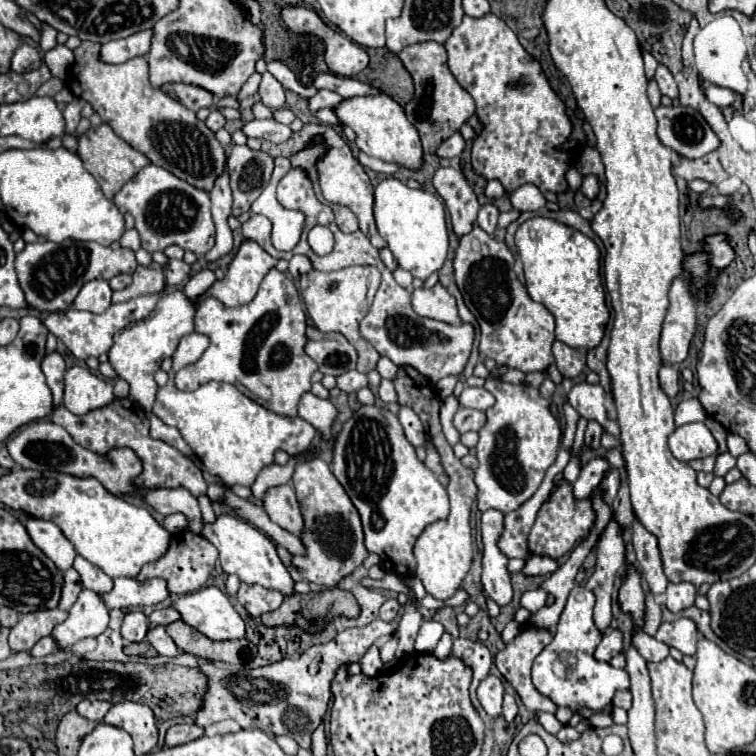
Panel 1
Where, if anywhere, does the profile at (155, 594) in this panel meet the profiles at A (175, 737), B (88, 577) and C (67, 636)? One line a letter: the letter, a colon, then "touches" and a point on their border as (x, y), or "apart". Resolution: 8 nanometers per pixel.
A: apart
B: touches (108, 588)
C: touches (103, 602)

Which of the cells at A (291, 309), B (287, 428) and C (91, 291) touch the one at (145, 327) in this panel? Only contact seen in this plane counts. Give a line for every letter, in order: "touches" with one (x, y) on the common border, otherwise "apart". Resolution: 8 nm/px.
A: touches (194, 320)
B: touches (179, 341)
C: apart

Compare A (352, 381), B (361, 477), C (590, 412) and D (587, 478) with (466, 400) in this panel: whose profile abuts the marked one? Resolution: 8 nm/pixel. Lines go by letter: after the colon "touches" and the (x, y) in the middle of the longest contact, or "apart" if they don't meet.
A: apart
B: apart
C: apart
D: apart

